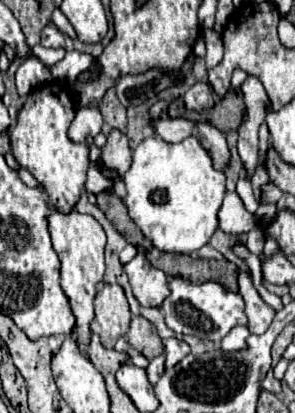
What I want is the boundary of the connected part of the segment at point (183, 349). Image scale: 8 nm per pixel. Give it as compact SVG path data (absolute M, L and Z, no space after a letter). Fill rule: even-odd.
M169 338L169 340L163 340L165 344L165 356L167 356L167 368L173 368L175 364L179 364L189 352L189 344L183 342L183 340L177 340L177 338Z

